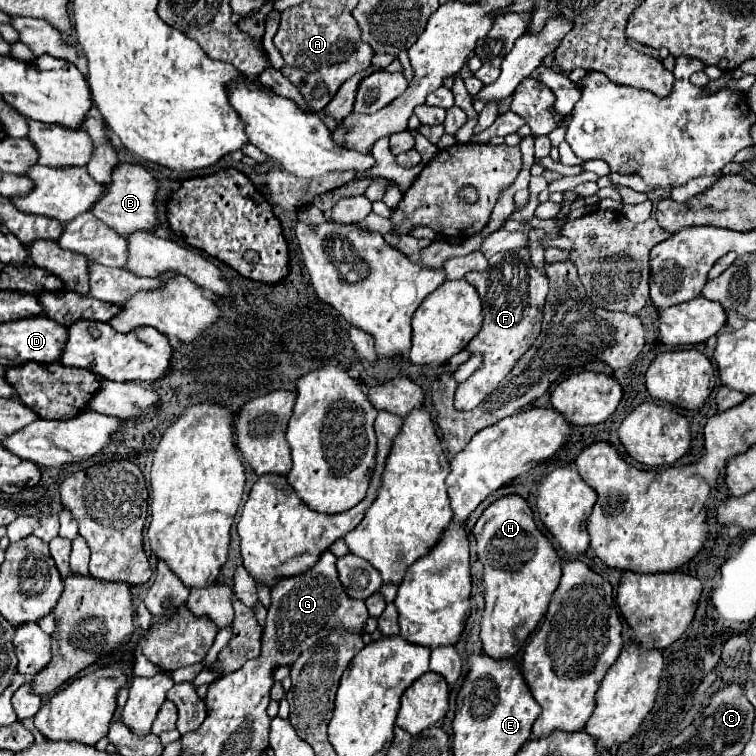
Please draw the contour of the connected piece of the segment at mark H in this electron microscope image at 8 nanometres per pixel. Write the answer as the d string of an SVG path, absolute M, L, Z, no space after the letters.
M504 496L490 504L482 516L478 518L474 526L474 536L476 536L476 546L478 546L478 560L492 560L494 564L484 566L484 600L486 600L486 610L482 616L482 630L480 630L480 640L482 640L482 650L490 658L512 658L520 652L520 648L526 644L528 636L536 630L538 622L546 614L548 602L560 582L562 576L562 560L558 558L556 550L552 548L550 540L536 528L532 510L526 504L524 498L520 496Z

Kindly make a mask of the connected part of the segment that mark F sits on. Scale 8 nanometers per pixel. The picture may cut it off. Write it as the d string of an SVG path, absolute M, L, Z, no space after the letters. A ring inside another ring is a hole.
M528 248L498 252L488 262L490 268L486 272L466 274L466 280L480 294L482 312L484 312L482 330L466 350L470 350L472 354L482 354L484 364L466 382L458 384L454 400L456 410L476 408L484 400L484 396L498 386L498 382L510 372L510 366L514 366L514 362L526 352L526 348L532 346L534 338L540 334L542 306L548 294L548 280L544 272L532 266Z

